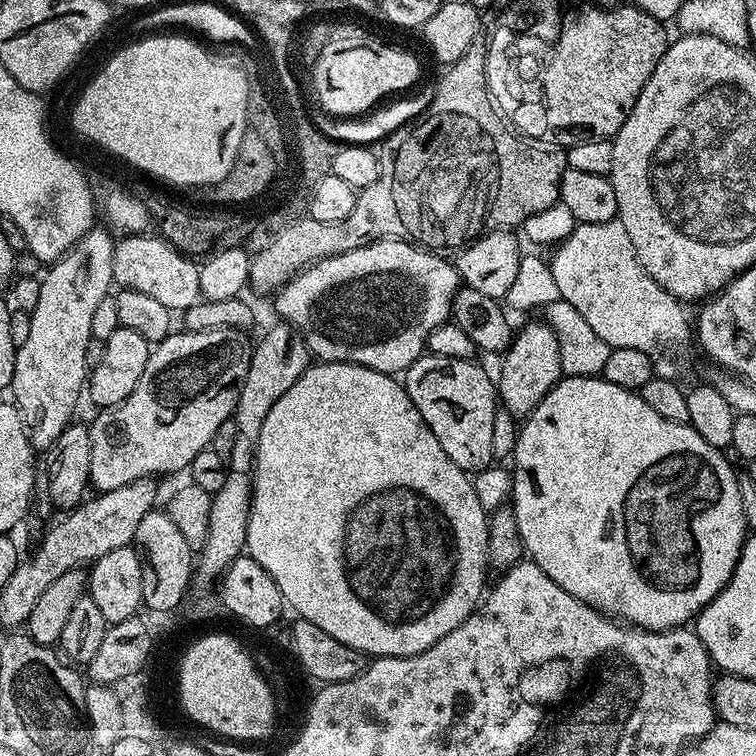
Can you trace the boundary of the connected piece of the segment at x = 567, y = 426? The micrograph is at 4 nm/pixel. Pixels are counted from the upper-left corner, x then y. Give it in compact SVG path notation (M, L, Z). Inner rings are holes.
M565 375L521 424L524 425L516 436L516 472L514 468L512 495L513 502L516 502L514 513L517 530L520 531L523 551L554 582L558 582L562 590L625 621L635 622L641 627L667 630L687 625L728 585L746 539L740 476L728 465L725 453L710 446L710 442L695 432L691 424L679 424L662 418L662 414L655 412L644 401L639 391L623 388L621 384L610 382L599 375Z

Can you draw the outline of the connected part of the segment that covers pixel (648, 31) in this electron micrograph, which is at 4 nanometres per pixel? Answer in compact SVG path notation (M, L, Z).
M628 4L621 8L605 6L600 12L580 16L576 24L568 24L560 52L548 68L552 124L592 124L596 132L612 138L634 110L650 74L666 54L670 35L661 20Z

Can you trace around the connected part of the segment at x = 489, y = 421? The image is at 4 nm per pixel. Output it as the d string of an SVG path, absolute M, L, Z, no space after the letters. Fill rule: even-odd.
M422 354L415 362L406 369L402 376L402 383L404 389L408 391L408 396L414 402L414 406L422 414L422 418L428 424L428 429L434 434L434 438L438 438L438 442L442 446L442 450L446 450L446 454L458 465L459 468L465 470L483 470L493 467L494 460L492 460L492 451L496 448L496 404L498 408L498 388L492 380L488 377L488 372L480 364L475 364L475 359L469 358L463 360L462 358L442 358L441 356L434 356L431 354Z

